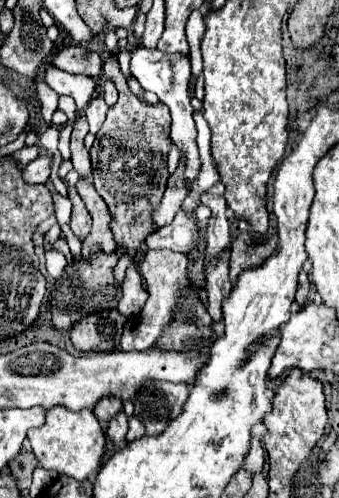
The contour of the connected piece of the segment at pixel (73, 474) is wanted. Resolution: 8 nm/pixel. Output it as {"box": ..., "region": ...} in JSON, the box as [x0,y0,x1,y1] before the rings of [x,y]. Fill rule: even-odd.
{"box":[27,406,105,480],"region":[[[61,406],[47,410],[47,420],[41,428],[27,432],[27,438],[33,446],[33,454],[45,470],[55,470],[61,476],[75,480],[87,480],[97,474],[101,468],[101,458],[105,454],[105,434],[91,410],[69,412]]]}

